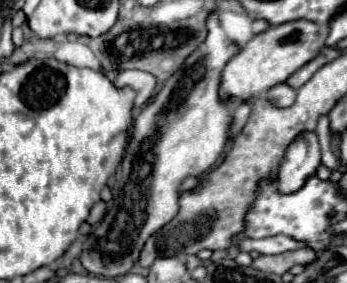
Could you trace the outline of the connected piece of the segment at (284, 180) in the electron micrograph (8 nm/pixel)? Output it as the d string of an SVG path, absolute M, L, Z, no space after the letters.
M315 131L299 133L287 147L279 165L279 191L297 191L307 175L315 175L321 165L321 149Z

